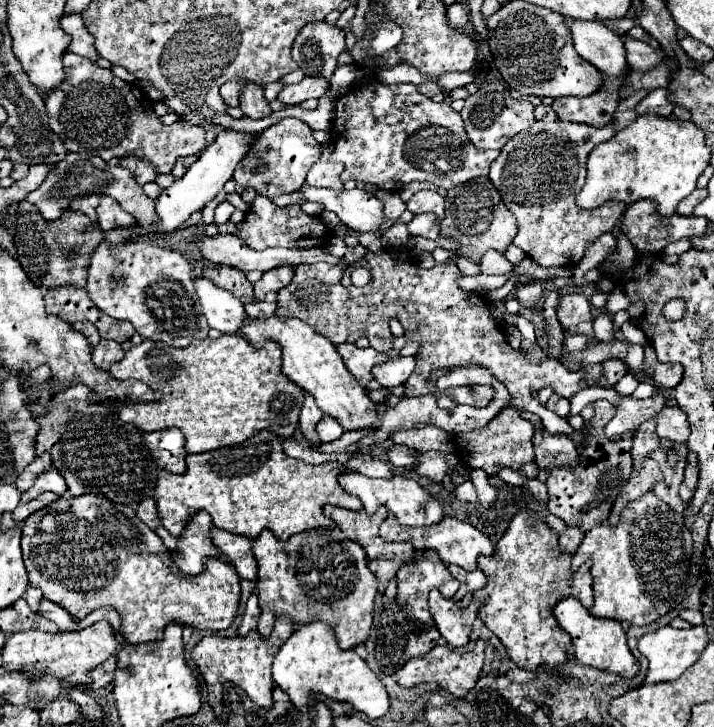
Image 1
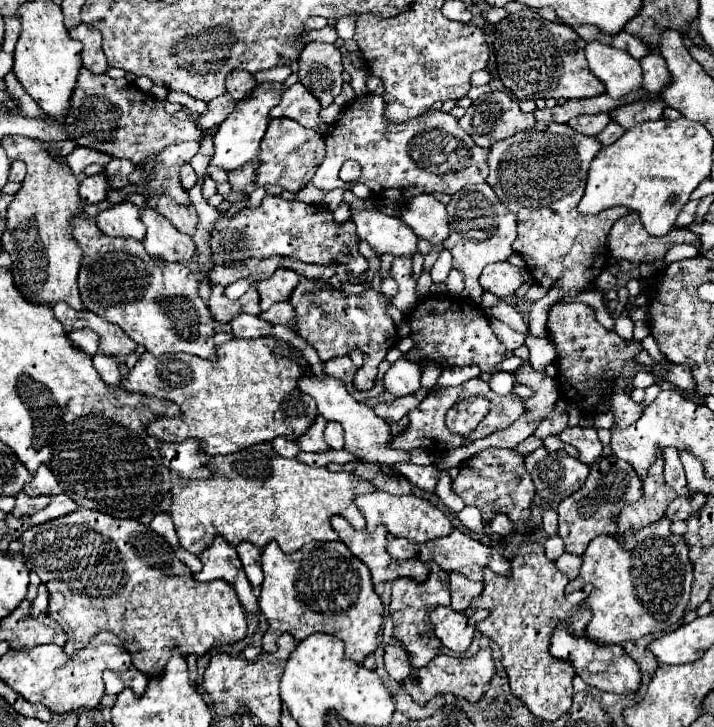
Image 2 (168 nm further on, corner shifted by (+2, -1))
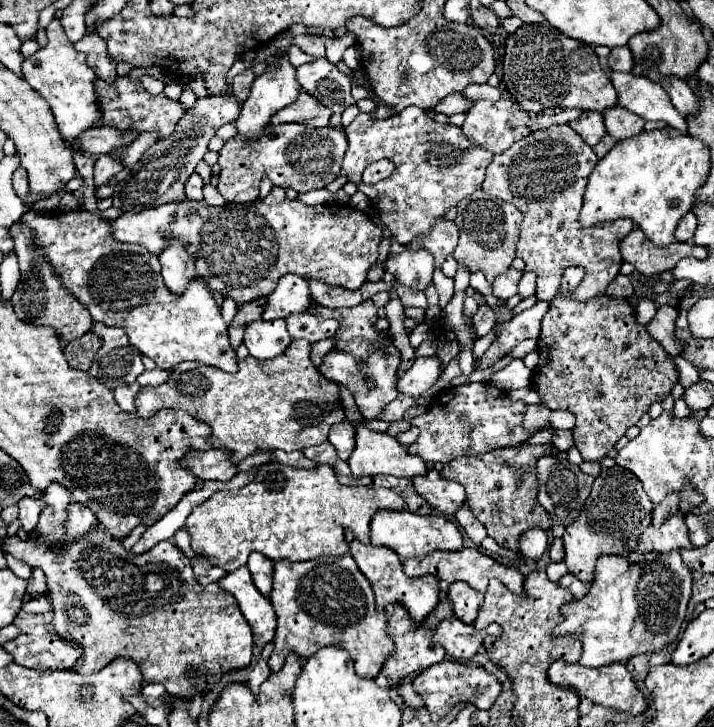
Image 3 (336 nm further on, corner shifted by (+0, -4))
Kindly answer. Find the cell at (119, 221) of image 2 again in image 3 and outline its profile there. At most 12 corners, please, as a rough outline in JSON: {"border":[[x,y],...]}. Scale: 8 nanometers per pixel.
{"border":[[278,186],[216,208],[124,212],[116,240],[196,252],[206,286],[238,304],[284,274],[356,290],[382,230]]}

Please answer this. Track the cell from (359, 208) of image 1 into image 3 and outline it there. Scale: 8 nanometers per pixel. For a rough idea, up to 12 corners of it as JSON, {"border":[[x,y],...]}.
{"border":[[424,248],[390,254],[382,266],[400,284],[424,290],[434,258]]}

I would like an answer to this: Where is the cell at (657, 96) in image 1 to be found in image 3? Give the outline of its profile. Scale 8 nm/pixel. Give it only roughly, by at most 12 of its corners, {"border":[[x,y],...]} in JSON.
{"border":[[604,110],[604,124],[616,140],[640,134],[646,120],[630,110]]}

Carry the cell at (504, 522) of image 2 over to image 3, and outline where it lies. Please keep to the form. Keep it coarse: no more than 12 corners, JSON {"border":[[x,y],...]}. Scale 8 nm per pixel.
{"border":[[542,528],[522,532],[522,556],[538,560],[548,548]]}

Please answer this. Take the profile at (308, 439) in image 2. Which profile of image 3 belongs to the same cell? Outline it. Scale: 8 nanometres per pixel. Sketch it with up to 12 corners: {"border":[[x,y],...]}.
{"border":[[330,442],[304,448],[306,458],[334,466],[336,450]]}

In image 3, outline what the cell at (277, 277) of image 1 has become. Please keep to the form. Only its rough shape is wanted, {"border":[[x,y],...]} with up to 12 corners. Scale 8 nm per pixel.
{"border":[[286,274],[268,296],[262,318],[306,312],[312,298],[306,278]]}

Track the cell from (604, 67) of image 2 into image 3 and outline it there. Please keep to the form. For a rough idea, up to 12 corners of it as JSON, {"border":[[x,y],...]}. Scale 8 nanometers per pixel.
{"border":[[610,72],[618,106],[686,132],[660,84]]}

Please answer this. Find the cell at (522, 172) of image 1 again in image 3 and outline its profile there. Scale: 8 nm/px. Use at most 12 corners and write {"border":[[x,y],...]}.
{"border":[[568,126],[494,154],[482,190],[524,220],[536,298],[604,294],[630,218],[578,222],[598,156]]}

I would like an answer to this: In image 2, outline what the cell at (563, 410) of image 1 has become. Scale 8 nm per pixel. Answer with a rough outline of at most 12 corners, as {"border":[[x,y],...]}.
{"border":[[552,411],[540,427],[536,437],[560,435],[568,425],[568,415]]}

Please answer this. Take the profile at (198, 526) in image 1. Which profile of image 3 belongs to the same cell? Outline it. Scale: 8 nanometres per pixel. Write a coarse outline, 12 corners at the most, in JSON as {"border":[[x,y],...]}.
{"border":[[240,566],[220,578],[236,598],[264,646],[276,630],[270,600],[256,590],[250,570]]}

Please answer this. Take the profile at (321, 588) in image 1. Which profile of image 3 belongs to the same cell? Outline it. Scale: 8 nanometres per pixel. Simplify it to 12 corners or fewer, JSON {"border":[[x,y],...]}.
{"border":[[350,554],[274,562],[272,672],[334,644],[376,678],[394,648]]}

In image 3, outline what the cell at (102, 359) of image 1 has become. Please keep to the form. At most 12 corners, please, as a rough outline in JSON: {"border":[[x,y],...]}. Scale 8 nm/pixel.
{"border":[[120,384],[114,388],[118,406],[126,412],[136,412],[134,396],[140,384]]}

